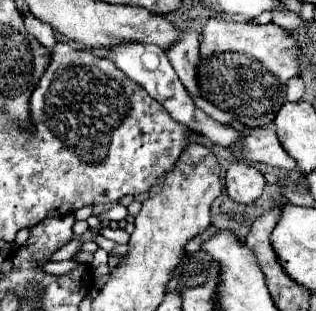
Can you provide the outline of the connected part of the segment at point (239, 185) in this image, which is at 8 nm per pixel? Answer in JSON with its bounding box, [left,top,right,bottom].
[226,161,264,205]

